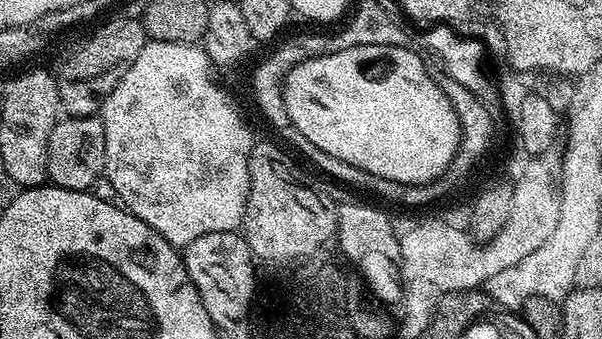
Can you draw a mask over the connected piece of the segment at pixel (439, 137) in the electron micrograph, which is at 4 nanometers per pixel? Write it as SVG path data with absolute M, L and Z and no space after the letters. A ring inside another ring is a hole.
M356 45L350 49L340 49L338 53L326 57L312 57L306 61L298 61L295 68L285 76L283 92L285 116L290 126L298 128L311 143L329 152L335 159L343 159L343 163L359 167L371 175L379 175L379 179L391 179L404 185L427 185L430 181L436 181L451 163L461 142L461 121L457 118L457 112L451 107L447 95L443 95L433 75L425 69L420 52L405 49L402 45Z

